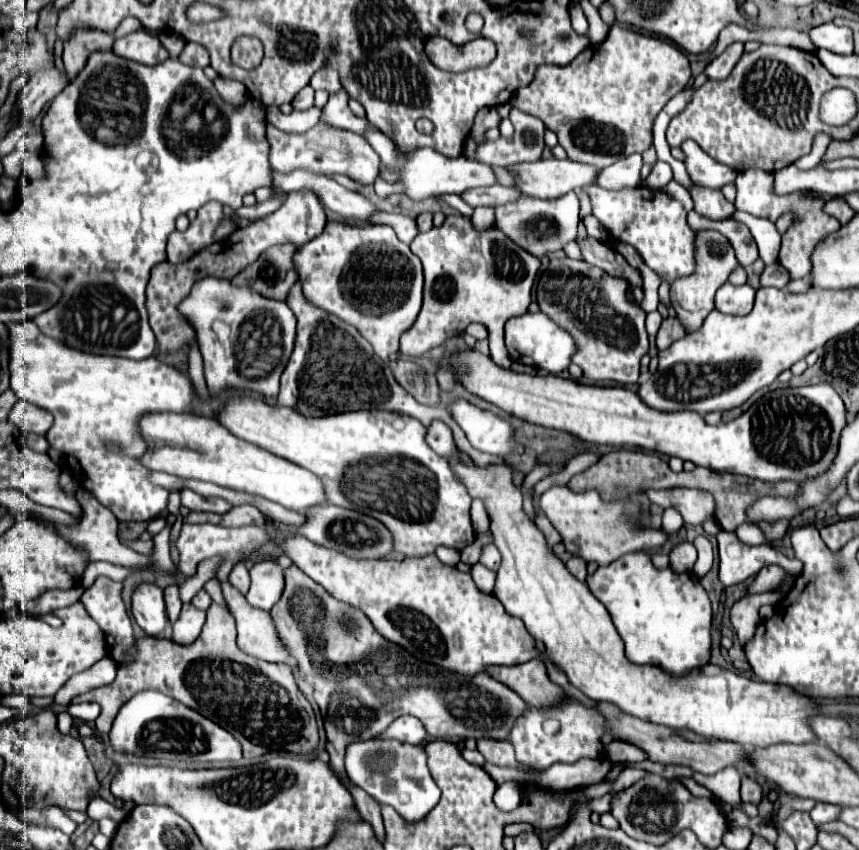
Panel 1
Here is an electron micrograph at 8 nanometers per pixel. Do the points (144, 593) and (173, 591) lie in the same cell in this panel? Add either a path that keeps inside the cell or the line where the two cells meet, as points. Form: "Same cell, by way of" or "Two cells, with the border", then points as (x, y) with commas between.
Two cells, with the border (163, 590), (165, 612), (168, 614), (170, 624)

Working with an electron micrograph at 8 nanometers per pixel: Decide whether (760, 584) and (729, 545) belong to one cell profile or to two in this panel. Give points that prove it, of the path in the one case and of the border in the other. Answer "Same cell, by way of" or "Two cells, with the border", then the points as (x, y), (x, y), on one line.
Two cells, with the border (750, 581), (765, 566), (770, 565), (780, 566), (789, 574)

